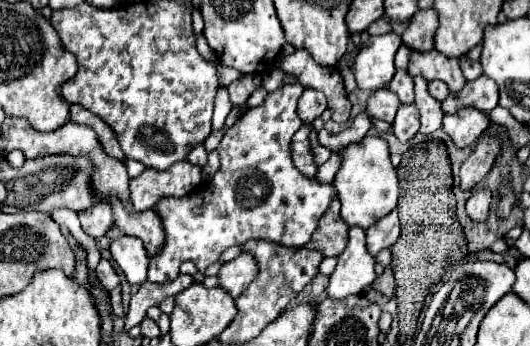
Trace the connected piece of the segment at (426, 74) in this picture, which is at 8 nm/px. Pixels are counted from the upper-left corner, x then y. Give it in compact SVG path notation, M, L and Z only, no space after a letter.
M436 50L412 52L410 64L408 64L408 74L422 76L424 80L442 80L448 84L452 94L458 94L466 84L466 78L462 76L458 60L450 60Z

